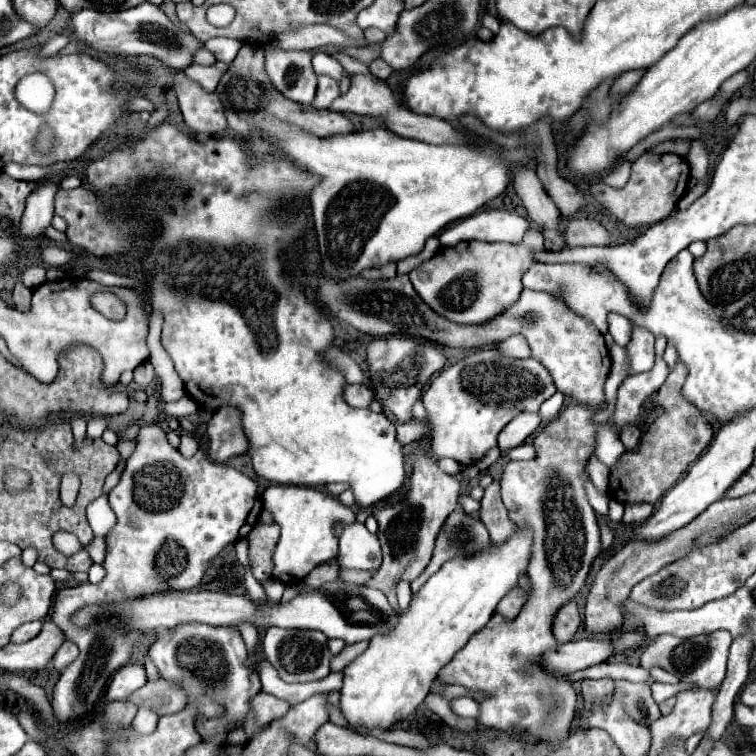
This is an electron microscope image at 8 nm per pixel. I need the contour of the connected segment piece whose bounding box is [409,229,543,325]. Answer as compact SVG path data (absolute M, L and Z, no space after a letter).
M529 229L529 235L525 235L525 243L521 247L513 247L509 243L481 243L481 241L465 241L455 247L445 247L437 251L429 261L421 263L409 273L409 279L419 293L419 297L441 317L447 321L459 323L459 325L483 325L501 313L505 313L513 303L517 303L521 295L521 275L529 263L533 263L533 255L529 255L529 247L537 247L537 251L543 249L543 235L537 229Z

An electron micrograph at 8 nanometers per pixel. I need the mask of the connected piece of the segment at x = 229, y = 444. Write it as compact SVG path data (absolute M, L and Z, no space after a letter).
M221 407L215 411L207 423L209 435L209 457L217 463L225 463L235 455L243 455L249 447L249 441L241 425L243 413L237 407Z

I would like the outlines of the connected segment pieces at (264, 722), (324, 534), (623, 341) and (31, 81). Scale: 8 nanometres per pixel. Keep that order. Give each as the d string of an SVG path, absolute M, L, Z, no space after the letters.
M267 693L255 697L251 703L251 713L244 721L247 741L251 741L251 737L261 733L261 729L267 727L271 721L281 719L287 711L289 711L289 703L283 699L277 699L277 697Z
M271 485L263 493L263 507L273 515L273 521L281 527L281 537L273 551L273 577L285 585L303 581L317 565L337 557L335 525L347 527L355 523L353 509L341 505L327 493L299 485Z
M609 313L607 323L609 323L609 333L615 339L615 343L625 347L631 339L631 321L619 313Z
M33 73L21 79L15 95L23 107L29 107L37 113L45 113L53 101L53 83L49 83L47 75Z

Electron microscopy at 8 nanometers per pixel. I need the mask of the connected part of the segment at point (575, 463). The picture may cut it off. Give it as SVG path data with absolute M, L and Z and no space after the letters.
M571 405L563 409L555 421L551 421L543 431L535 435L533 445L537 449L537 457L533 461L509 461L505 467L501 479L501 497L509 517L515 521L515 525L527 525L533 529L533 559L527 571L531 581L531 595L515 619L505 619L495 613L491 621L481 631L477 631L469 643L455 653L451 663L447 663L437 675L437 679L445 685L463 685L469 691L485 693L485 699L479 701L477 717L479 725L485 729L491 729L499 735L503 733L529 737L535 743L545 743L553 749L557 749L571 733L571 721L577 713L577 691L567 675L547 673L543 669L541 657L545 651L557 649L557 641L553 637L553 619L557 611L579 593L593 559L601 553L597 515L587 501L587 493L579 475L585 471L587 461L595 451L595 433L599 427L591 423L595 413L597 409L589 409L585 405Z

